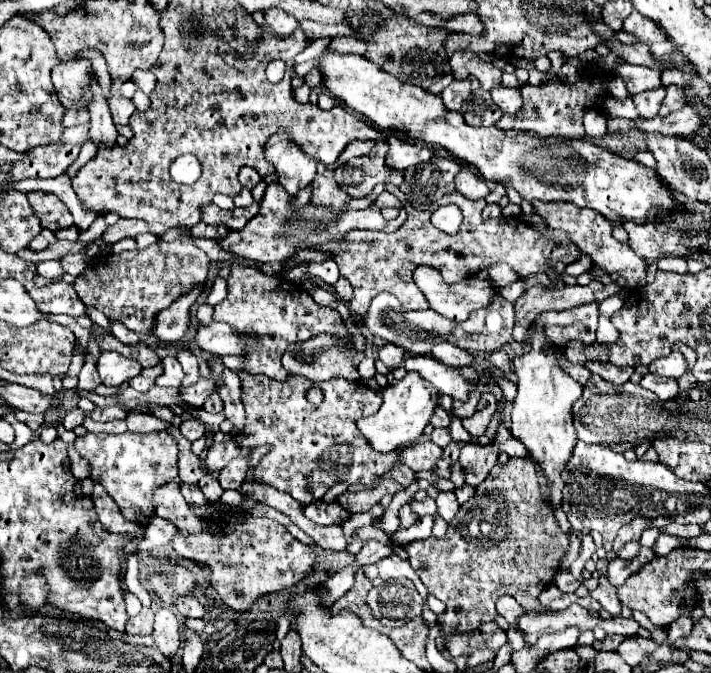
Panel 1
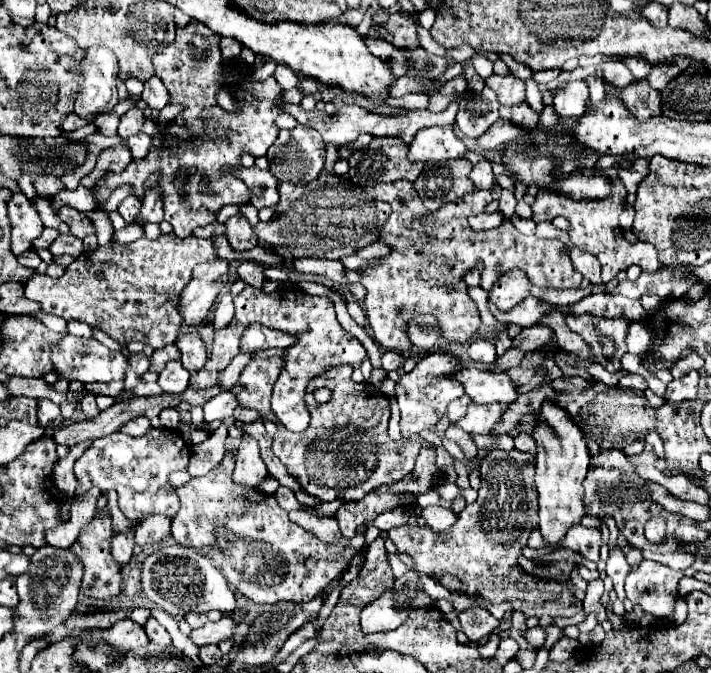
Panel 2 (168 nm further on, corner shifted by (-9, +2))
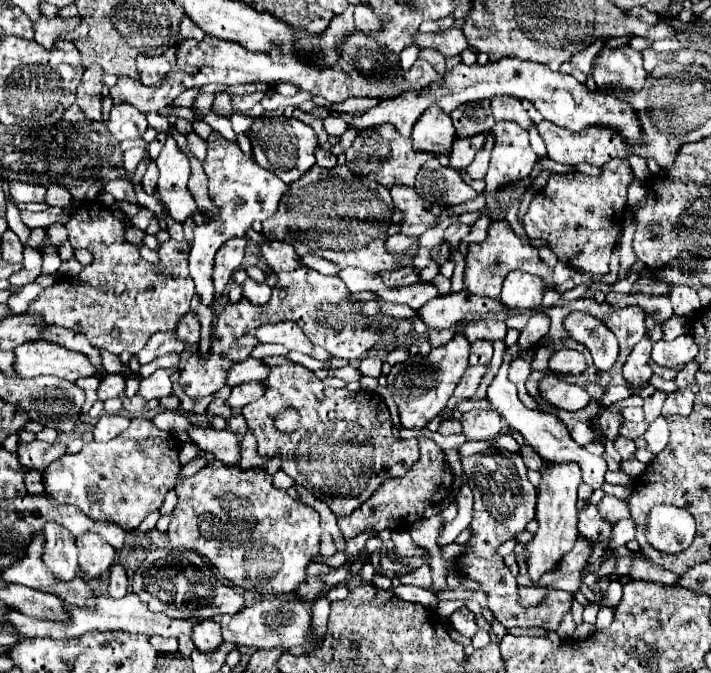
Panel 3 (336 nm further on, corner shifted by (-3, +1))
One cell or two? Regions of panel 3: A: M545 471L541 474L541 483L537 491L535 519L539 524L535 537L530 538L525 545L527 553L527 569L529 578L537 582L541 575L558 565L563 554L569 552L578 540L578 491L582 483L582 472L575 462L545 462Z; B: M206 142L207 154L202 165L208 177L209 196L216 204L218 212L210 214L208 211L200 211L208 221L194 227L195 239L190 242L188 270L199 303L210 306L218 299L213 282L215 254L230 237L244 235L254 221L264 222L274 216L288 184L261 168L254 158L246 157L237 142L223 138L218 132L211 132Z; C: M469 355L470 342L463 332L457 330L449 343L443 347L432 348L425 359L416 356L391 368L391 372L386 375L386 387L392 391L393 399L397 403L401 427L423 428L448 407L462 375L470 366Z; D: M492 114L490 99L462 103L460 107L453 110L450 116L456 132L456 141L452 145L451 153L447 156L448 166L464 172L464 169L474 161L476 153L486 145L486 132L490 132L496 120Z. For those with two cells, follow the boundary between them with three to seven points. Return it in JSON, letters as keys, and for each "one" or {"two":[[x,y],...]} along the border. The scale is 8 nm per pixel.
{"A":"one","B":"one","C":"one","D":{"two":[[485,134],[477,133],[464,138],[456,138]]}}

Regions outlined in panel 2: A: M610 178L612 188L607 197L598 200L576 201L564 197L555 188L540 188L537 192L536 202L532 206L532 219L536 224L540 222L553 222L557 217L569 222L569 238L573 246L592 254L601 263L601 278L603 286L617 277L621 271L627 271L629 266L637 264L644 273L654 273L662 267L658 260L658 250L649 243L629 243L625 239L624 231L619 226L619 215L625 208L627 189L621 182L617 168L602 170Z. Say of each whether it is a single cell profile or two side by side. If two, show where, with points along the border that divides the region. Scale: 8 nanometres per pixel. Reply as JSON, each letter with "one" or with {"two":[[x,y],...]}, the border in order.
{"A":"one"}

